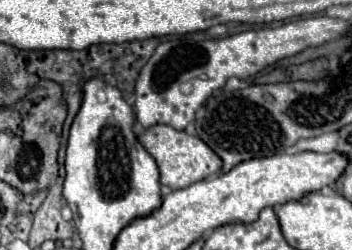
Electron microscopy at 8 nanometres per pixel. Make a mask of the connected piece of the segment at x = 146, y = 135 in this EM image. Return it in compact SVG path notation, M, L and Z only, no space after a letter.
M154 125L144 129L144 133L138 135L138 141L154 157L160 169L162 185L168 185L172 189L182 189L192 183L198 183L210 175L216 175L222 167L220 157L202 139L198 139L196 135L188 135L186 131L172 129L168 125Z

